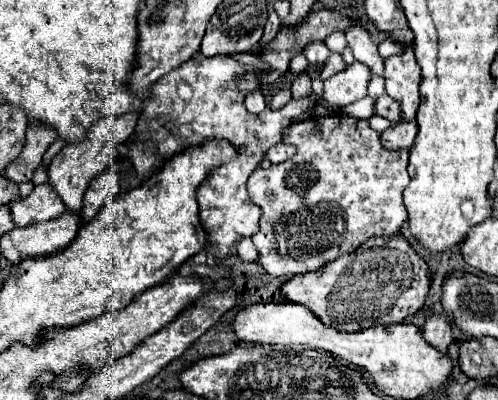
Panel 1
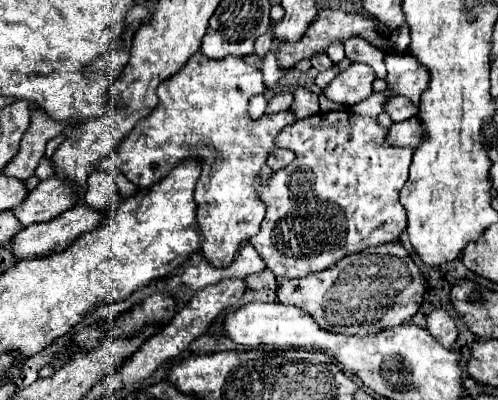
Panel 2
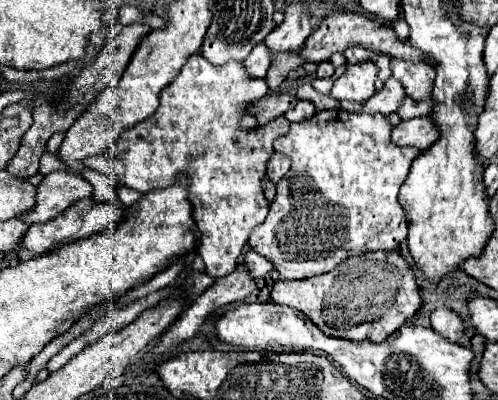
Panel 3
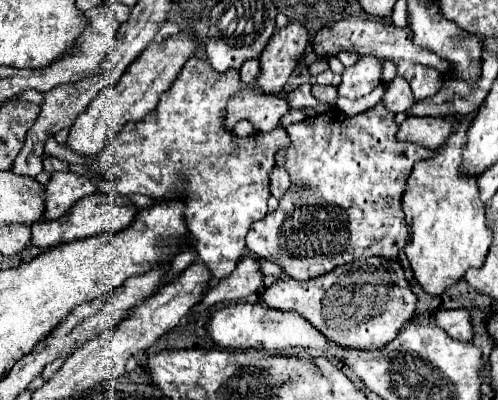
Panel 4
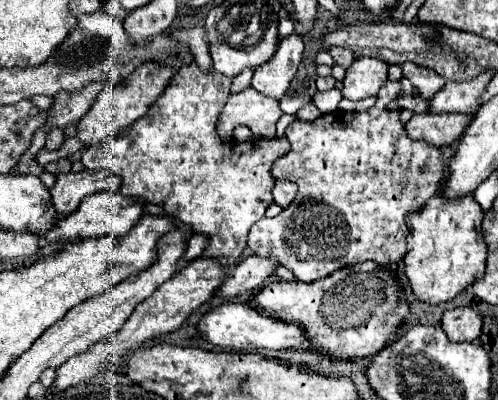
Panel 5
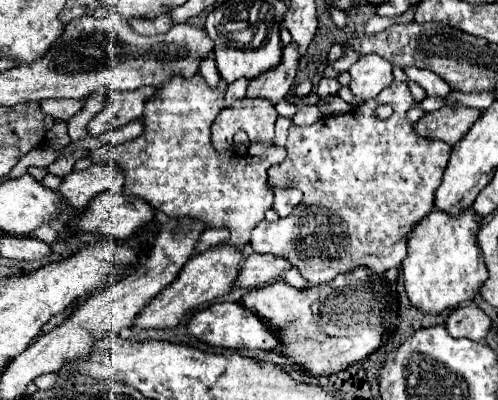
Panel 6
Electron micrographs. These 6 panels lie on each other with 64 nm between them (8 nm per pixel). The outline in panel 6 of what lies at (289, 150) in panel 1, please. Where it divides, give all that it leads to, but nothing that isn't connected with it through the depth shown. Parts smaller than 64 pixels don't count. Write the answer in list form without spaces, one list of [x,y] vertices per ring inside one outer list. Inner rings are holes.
[[[276,190],[274,192],[274,210],[280,218],[290,216],[292,210],[302,204],[302,192],[300,190]]]

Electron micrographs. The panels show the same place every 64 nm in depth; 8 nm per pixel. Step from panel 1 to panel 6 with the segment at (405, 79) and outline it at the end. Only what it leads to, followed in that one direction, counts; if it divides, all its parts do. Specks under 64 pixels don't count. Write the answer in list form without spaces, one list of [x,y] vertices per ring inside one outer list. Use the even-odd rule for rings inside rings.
[[[410,66],[410,68],[404,68],[404,72],[408,74],[410,80],[418,82],[428,96],[448,96],[452,90],[448,88],[448,84],[444,80],[440,80],[440,76],[436,76],[434,72],[430,70],[422,70],[422,68],[416,68],[416,66]]]

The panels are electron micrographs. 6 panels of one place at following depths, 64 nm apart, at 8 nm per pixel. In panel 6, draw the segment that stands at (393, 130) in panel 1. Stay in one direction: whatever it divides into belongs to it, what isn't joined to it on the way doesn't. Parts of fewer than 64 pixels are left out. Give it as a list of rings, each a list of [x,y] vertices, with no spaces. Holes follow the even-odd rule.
[[[446,106],[426,114],[418,124],[414,124],[414,128],[420,136],[442,140],[454,146],[464,136],[464,132],[468,132],[468,128],[472,128],[472,124],[480,118],[480,112],[482,110],[470,106]]]

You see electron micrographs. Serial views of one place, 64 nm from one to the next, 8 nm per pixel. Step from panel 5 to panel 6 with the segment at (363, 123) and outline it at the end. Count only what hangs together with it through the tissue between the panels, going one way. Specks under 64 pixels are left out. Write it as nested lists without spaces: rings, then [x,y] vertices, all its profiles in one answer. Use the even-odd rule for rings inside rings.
[[[394,82],[390,88],[382,90],[378,98],[360,104],[348,114],[320,118],[316,124],[306,128],[292,126],[288,142],[286,142],[286,152],[288,152],[286,160],[270,168],[272,172],[270,184],[286,186],[284,184],[286,178],[294,178],[296,182],[298,178],[314,178],[312,172],[316,166],[324,168],[330,180],[326,184],[326,190],[324,190],[324,180],[322,178],[320,182],[316,180],[320,188],[314,188],[314,196],[310,202],[316,214],[310,214],[310,216],[292,214],[278,222],[262,220],[252,230],[252,240],[250,240],[252,250],[260,254],[270,252],[270,254],[286,256],[292,262],[292,266],[298,268],[300,274],[314,286],[334,280],[338,274],[352,272],[358,266],[366,266],[376,274],[384,274],[390,268],[398,268],[402,260],[406,258],[408,232],[412,232],[412,228],[422,220],[422,216],[428,216],[428,210],[432,210],[436,186],[440,186],[442,172],[452,152],[452,148],[440,140],[428,140],[424,136],[416,136],[412,122],[406,120],[406,112],[416,106],[420,106],[420,102],[412,98],[408,86],[404,82]],[[378,104],[390,104],[394,108],[394,114],[388,120],[374,118],[374,108]]]

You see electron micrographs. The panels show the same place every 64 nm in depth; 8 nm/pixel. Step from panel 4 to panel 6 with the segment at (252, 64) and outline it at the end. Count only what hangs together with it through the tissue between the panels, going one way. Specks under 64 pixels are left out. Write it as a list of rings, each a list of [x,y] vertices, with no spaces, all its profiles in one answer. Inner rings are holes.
[[[242,78],[236,80],[236,82],[232,82],[232,84],[228,86],[228,90],[226,90],[226,96],[224,96],[226,106],[234,104],[234,100],[244,98],[244,96],[246,96],[246,86],[248,86],[248,80],[242,80]]]

